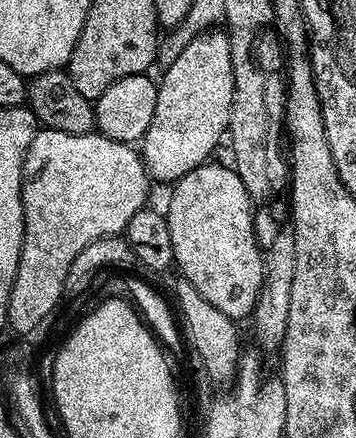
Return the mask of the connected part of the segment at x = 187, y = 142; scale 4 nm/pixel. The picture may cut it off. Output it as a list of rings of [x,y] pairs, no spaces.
[[[213,28],[198,35],[182,52],[178,52],[178,60],[163,67],[164,75],[158,78],[156,91],[158,104],[154,104],[154,116],[150,119],[150,128],[146,128],[138,153],[144,160],[149,179],[153,183],[168,182],[175,184],[182,176],[186,176],[194,168],[205,165],[208,158],[216,150],[216,145],[225,141],[228,125],[231,122],[230,108],[237,101],[236,88],[238,82],[231,68],[230,40],[223,29]]]

